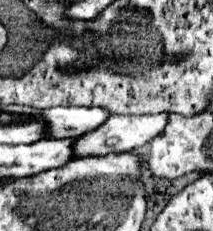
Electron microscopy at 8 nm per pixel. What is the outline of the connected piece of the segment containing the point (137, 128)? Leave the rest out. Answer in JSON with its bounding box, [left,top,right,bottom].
[75,112,165,158]

